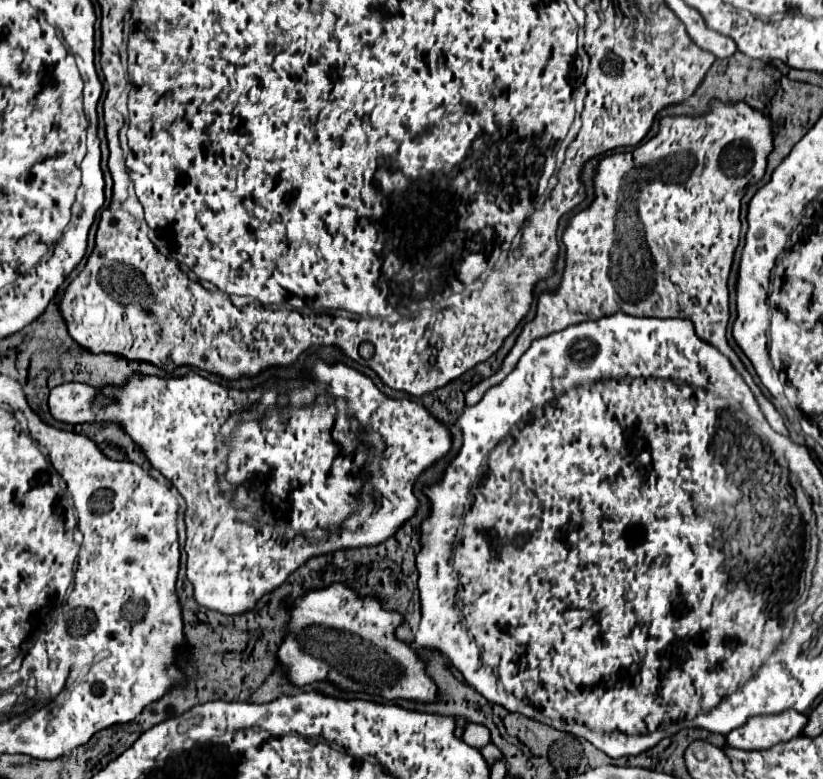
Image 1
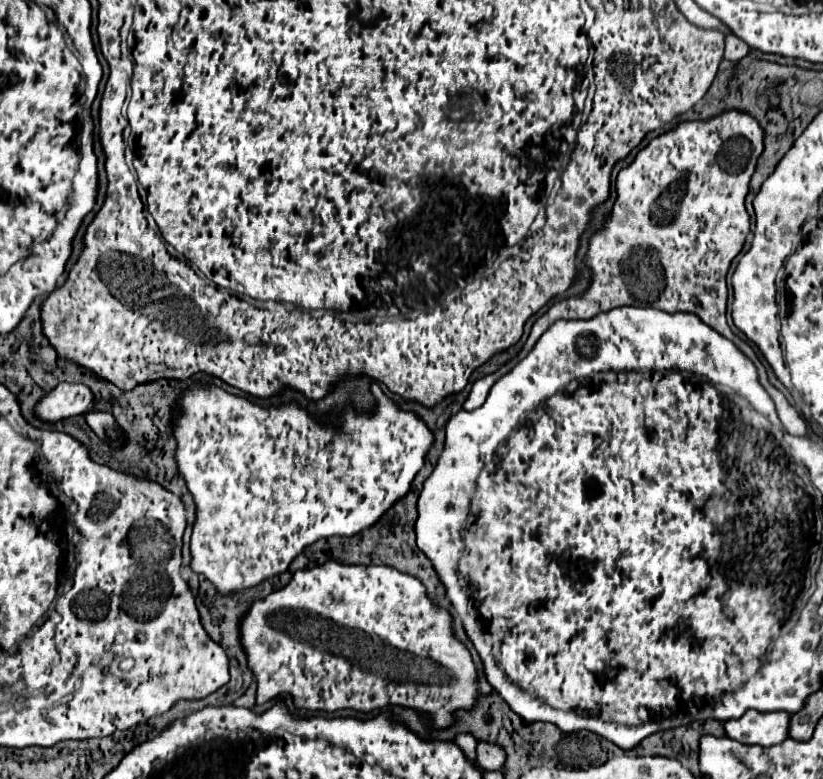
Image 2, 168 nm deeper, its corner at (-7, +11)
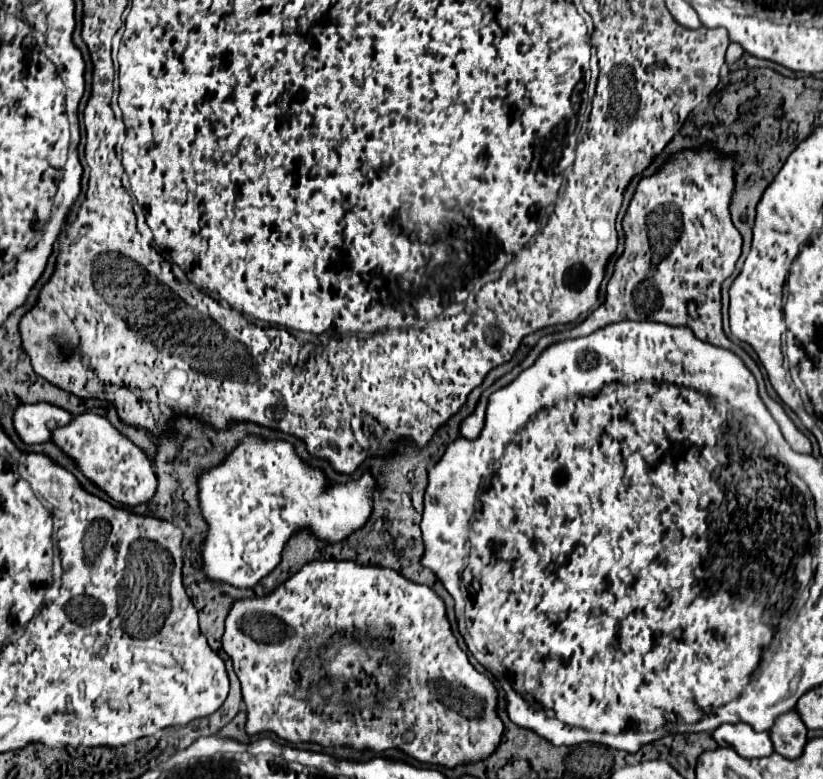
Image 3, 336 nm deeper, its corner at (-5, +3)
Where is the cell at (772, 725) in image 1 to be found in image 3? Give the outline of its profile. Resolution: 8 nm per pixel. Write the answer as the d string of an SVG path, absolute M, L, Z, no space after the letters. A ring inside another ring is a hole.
M723 724L713 732L719 746L731 746L743 758L763 758L773 754L769 732L755 732L749 724Z

